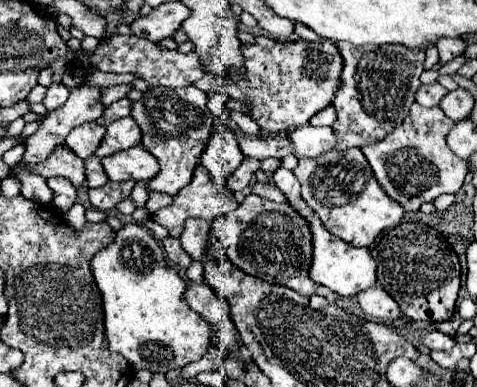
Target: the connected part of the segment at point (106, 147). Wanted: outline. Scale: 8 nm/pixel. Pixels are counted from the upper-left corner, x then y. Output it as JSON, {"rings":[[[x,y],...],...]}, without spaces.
{"rings":[[[124,117],[124,119],[118,119],[108,125],[108,135],[104,135],[96,155],[98,157],[114,155],[122,149],[130,149],[130,147],[140,145],[140,141],[142,141],[140,127],[136,125],[136,121],[132,117]]]}

